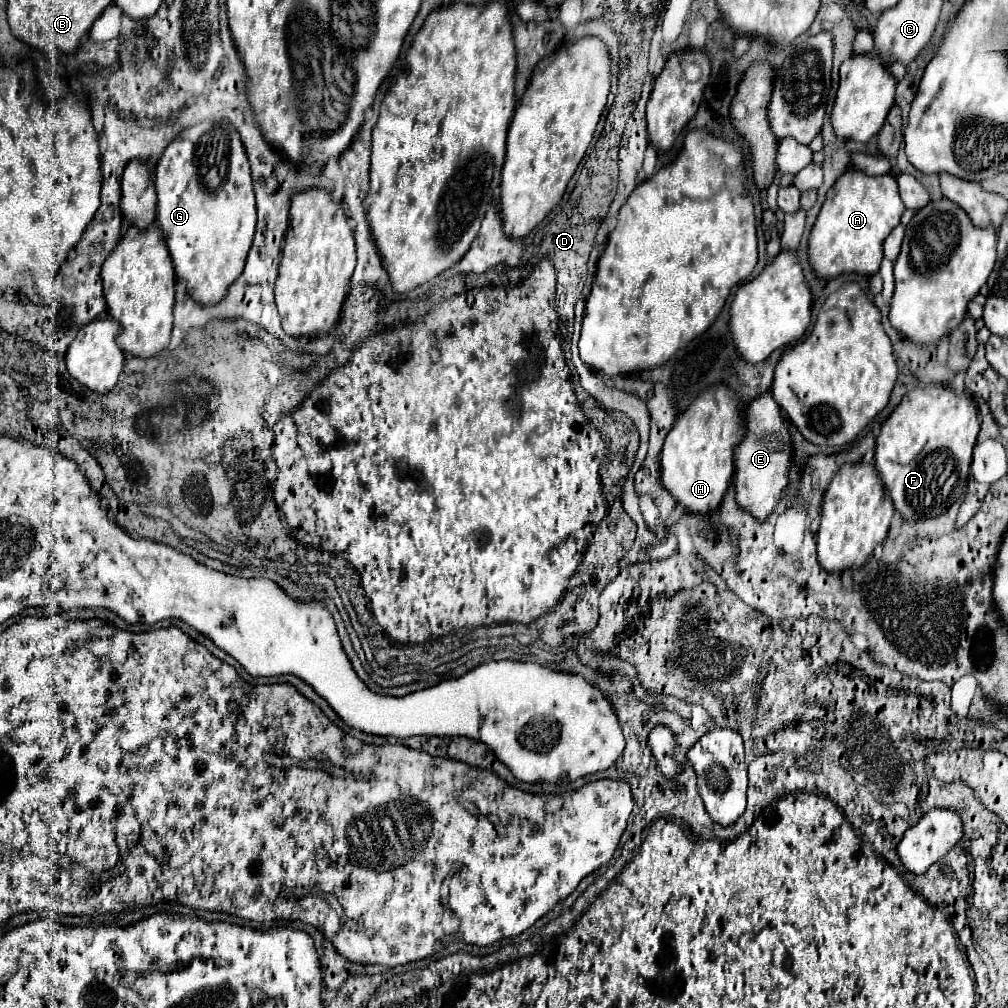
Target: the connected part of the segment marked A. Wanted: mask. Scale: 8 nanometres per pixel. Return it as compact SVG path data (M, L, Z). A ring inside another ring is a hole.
M845 170L827 192L809 236L809 260L815 274L823 280L831 280L845 272L875 274L883 260L883 242L899 224L903 212L905 206L897 190L897 180L891 174L867 178L861 170Z

